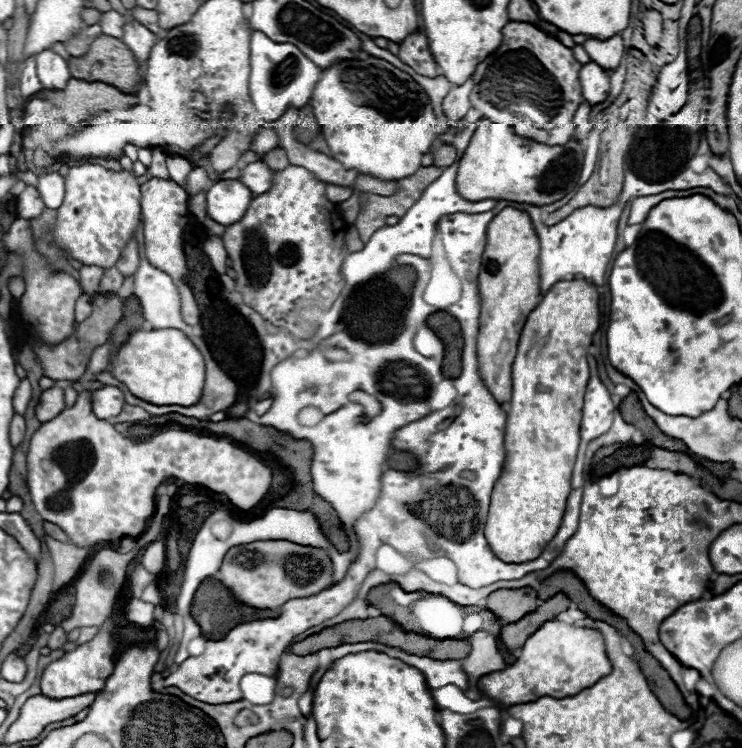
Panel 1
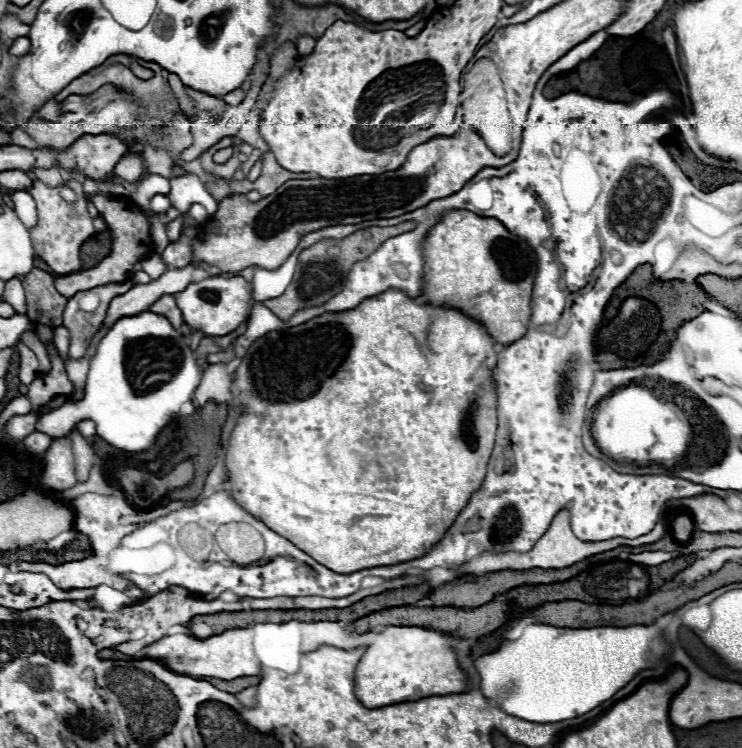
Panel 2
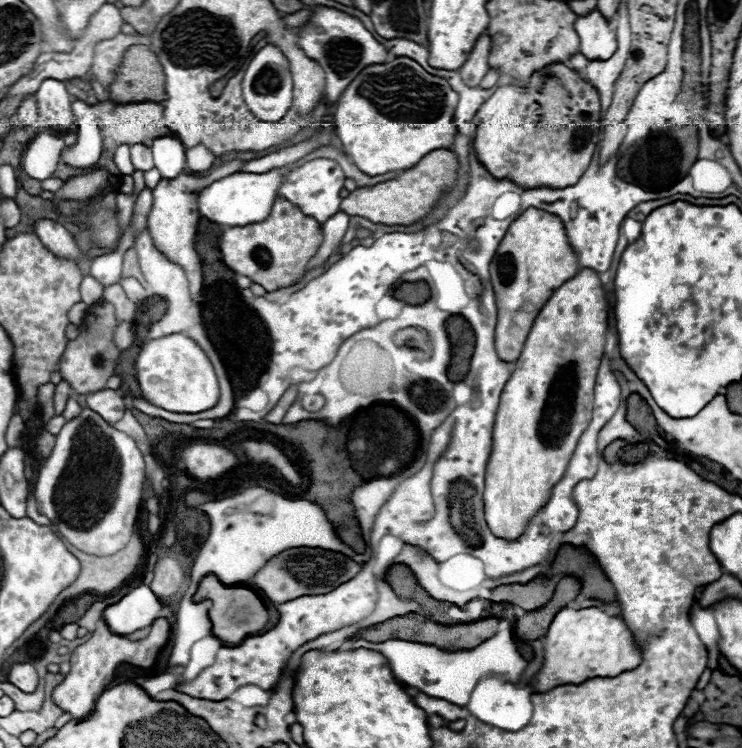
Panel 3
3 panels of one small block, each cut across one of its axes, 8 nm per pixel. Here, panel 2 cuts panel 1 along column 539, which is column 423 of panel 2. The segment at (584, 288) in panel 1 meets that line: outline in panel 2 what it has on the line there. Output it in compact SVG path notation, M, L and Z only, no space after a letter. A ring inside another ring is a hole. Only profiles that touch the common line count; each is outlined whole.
M398 290L382 292L380 296L362 302L354 310L322 314L306 324L268 332L250 346L242 358L242 364L234 372L234 384L230 386L230 392L234 392L232 406L238 412L238 420L230 432L226 448L224 470L226 482L230 484L226 490L238 504L242 504L242 508L246 508L246 512L262 520L270 530L288 538L308 556L334 572L358 572L378 564L398 564L402 560L426 556L426 552L430 552L430 548L442 540L450 524L454 524L462 508L466 508L470 496L482 486L486 476L496 434L496 386L492 380L492 370L498 360L494 348L496 344L484 332L482 324L464 316L460 310L418 304L418 300L408 298Z

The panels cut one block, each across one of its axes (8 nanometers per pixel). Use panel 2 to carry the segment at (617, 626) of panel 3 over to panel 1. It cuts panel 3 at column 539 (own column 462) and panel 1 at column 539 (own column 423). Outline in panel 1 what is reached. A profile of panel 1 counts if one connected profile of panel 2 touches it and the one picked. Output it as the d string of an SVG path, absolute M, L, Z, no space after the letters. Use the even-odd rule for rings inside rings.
M548 620L524 642L524 646L520 648L520 656L512 666L482 676L478 688L486 698L508 708L516 704L534 702L542 696L574 696L580 690L596 684L606 674L610 674L610 670L612 666L606 658L604 640L600 632Z

